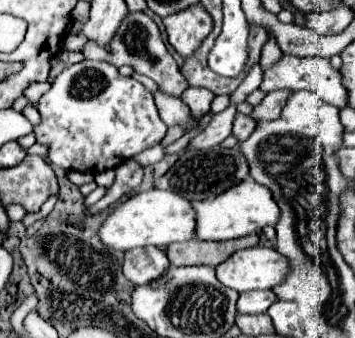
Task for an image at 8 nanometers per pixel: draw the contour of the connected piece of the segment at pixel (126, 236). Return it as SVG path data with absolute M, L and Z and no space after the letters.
M148 189L140 191L126 201L122 201L100 225L98 237L108 249L116 251L128 251L134 247L168 247L174 241L188 241L194 237L194 211L190 207L190 201L176 195L174 191L160 191L160 189Z

